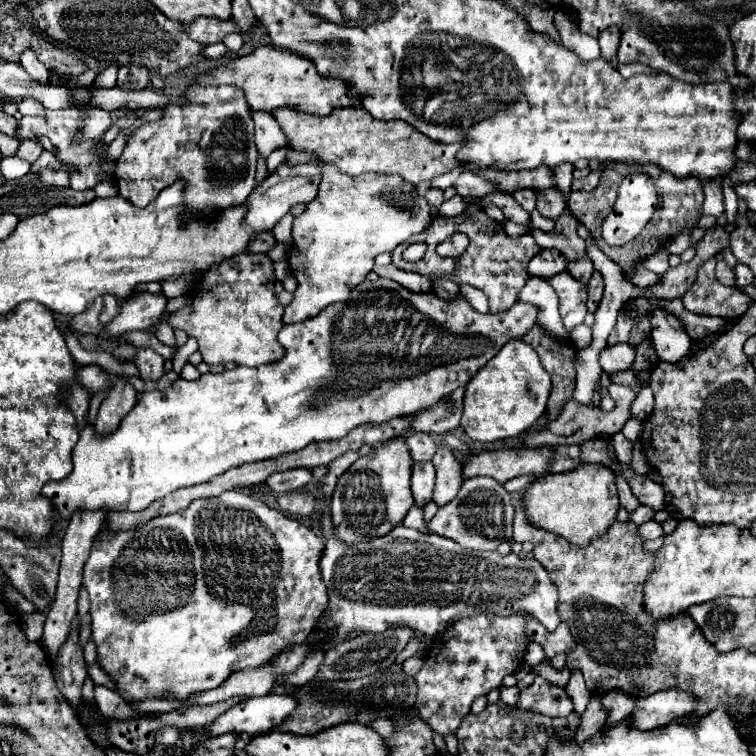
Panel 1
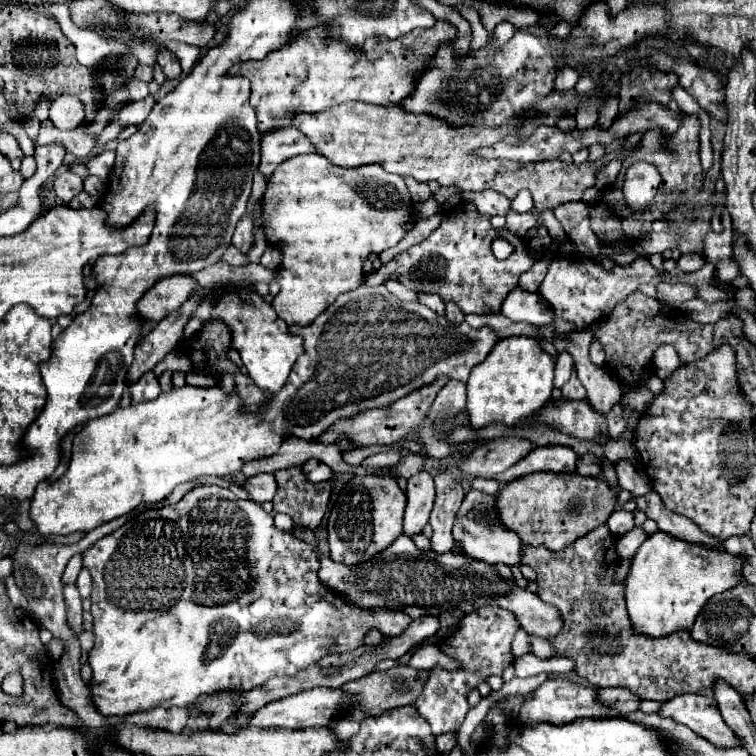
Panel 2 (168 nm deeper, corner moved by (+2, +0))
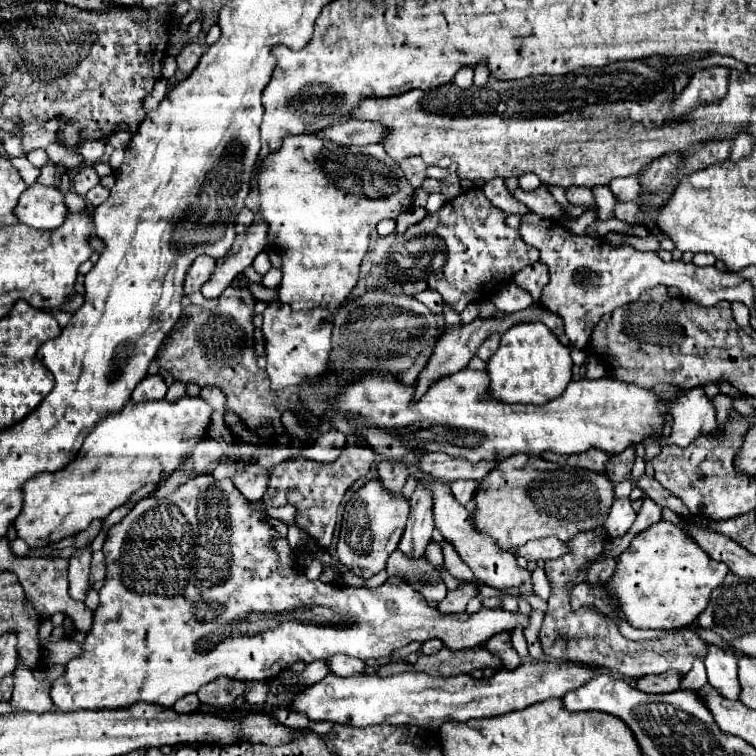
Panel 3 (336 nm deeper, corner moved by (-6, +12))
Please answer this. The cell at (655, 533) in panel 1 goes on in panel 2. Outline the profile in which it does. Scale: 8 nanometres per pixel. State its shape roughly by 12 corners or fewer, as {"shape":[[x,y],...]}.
{"shape":[[636,526],[616,544],[620,558],[630,558],[648,536]]}

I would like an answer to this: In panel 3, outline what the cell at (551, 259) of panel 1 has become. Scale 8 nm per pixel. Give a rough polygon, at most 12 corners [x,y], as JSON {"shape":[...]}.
{"shape":[[542,262],[530,264],[514,276],[514,282],[538,302],[548,268]]}

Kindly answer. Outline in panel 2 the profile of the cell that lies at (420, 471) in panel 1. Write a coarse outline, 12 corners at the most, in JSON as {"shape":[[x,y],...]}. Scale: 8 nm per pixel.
{"shape":[[428,472],[408,480],[404,536],[428,524],[434,480]]}

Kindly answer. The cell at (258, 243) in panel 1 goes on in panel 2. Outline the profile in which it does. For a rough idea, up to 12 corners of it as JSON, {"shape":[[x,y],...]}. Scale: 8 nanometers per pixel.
{"shape":[[244,216],[234,232],[232,244],[248,252],[254,240],[254,224]]}

